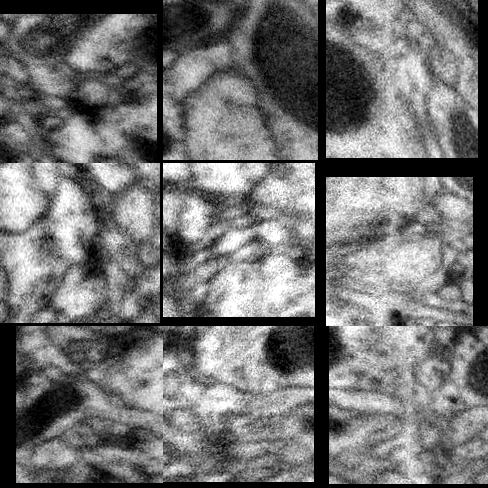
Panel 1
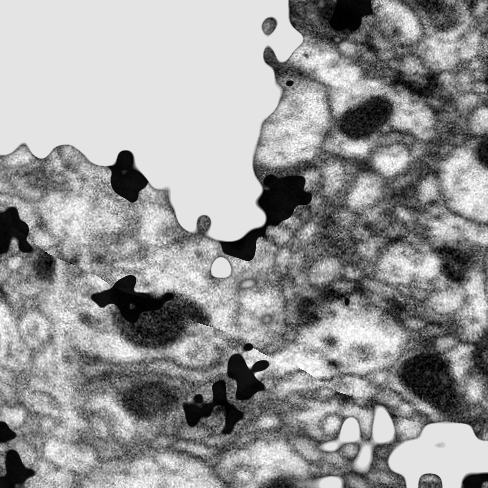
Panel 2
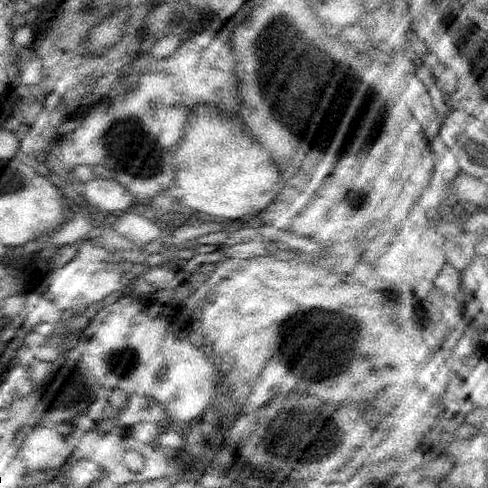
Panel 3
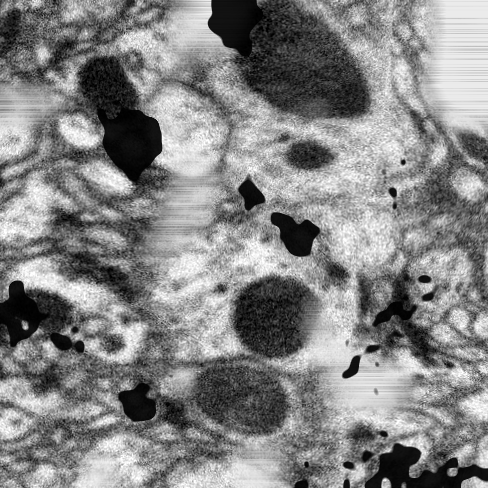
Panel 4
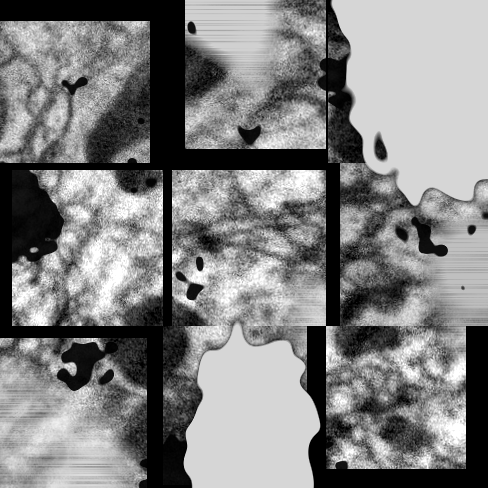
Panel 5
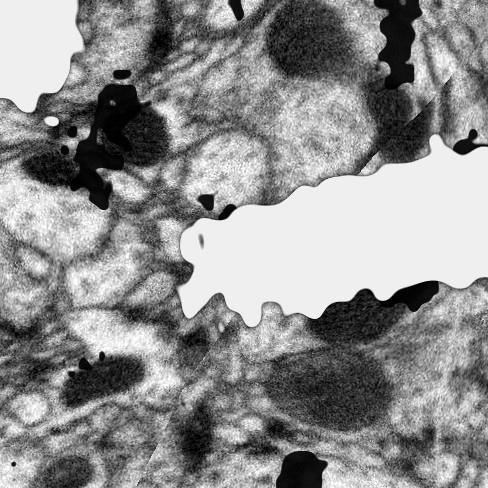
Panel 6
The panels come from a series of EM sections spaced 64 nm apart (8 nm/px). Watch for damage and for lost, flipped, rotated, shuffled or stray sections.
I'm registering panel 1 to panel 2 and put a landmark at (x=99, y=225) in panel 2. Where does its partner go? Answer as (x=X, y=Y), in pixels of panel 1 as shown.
(x=369, y=273)

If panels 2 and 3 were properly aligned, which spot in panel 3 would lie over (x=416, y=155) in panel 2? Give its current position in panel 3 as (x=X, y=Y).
(x=79, y=186)

